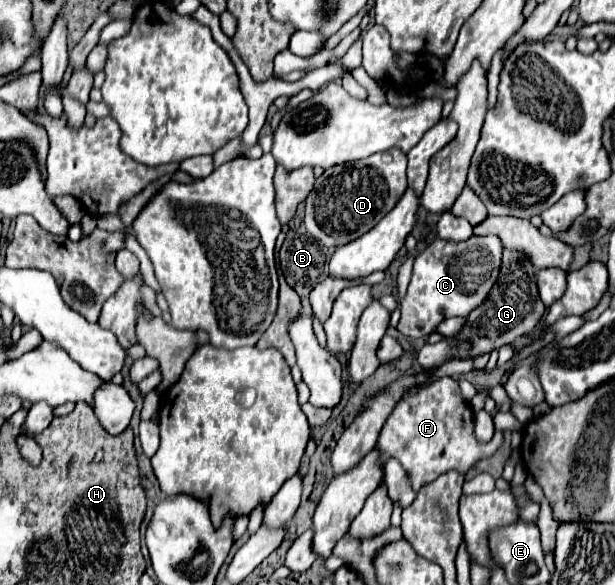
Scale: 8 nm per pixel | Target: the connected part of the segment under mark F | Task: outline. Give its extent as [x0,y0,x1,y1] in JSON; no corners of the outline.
[377,377,503,491]

